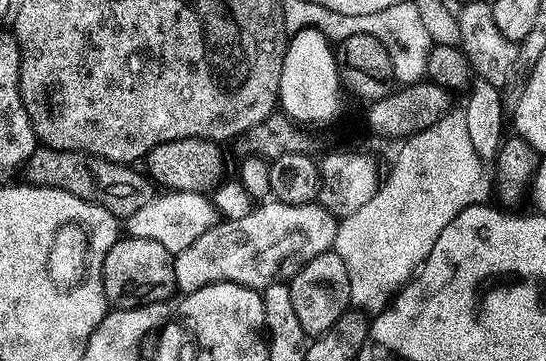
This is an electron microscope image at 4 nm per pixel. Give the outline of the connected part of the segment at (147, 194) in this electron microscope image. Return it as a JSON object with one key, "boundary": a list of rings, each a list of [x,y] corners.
{"boundary":[[[39,146],[24,170],[25,179],[31,184],[39,184],[45,188],[68,190],[68,194],[76,194],[76,198],[84,198],[93,204],[104,206],[104,210],[113,216],[125,218],[136,214],[143,206],[148,206],[156,197],[156,185],[145,171],[129,164],[117,164],[99,156],[87,156],[84,152],[72,150],[56,150]]]}

